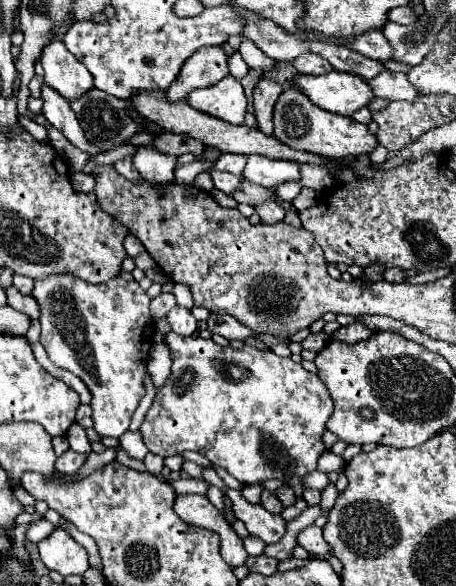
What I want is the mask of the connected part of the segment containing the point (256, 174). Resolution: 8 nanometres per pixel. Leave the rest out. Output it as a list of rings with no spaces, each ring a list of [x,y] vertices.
[[[251,154],[243,170],[243,178],[257,186],[273,188],[281,182],[299,180],[299,164],[289,160],[271,160],[261,154]]]

